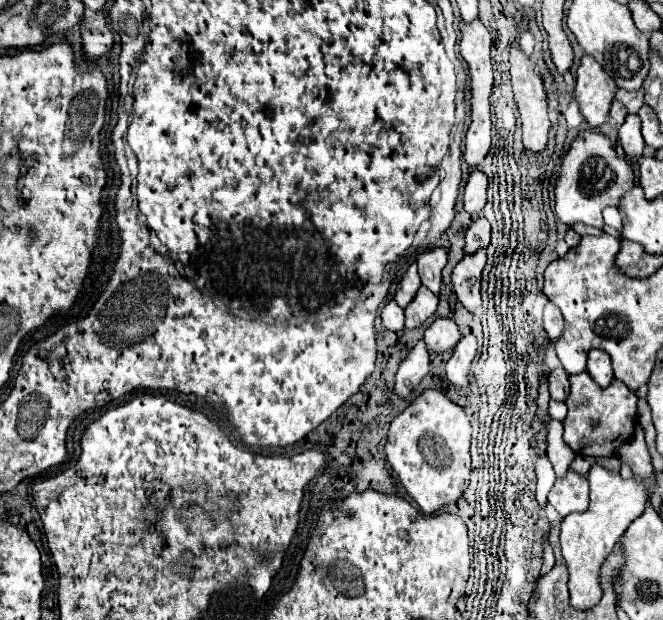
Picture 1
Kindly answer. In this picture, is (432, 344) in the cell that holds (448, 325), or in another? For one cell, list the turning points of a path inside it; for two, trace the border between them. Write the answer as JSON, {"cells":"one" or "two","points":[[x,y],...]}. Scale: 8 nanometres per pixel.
{"cells":"one","points":[[437,335]]}

